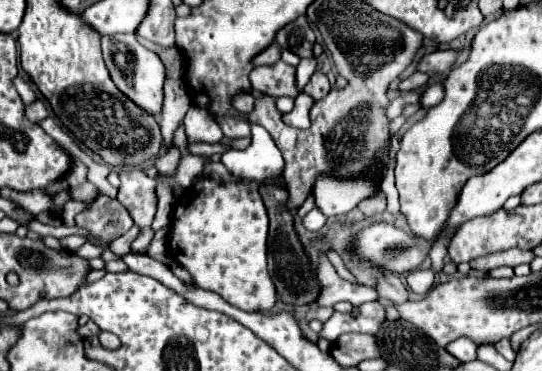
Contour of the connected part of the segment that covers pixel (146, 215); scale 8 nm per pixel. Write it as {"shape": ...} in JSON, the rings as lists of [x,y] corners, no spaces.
{"shape":[[[129,169],[119,173],[121,185],[117,193],[117,201],[127,207],[135,225],[139,227],[137,239],[131,243],[133,253],[145,253],[147,245],[153,239],[151,221],[155,217],[157,195],[155,195],[155,181],[149,179],[141,169]]]}

